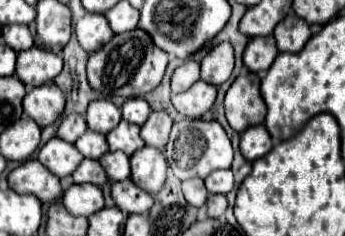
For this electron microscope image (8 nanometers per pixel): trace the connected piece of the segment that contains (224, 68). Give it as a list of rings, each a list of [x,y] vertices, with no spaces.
[[[231,43],[215,45],[201,61],[201,79],[211,85],[221,85],[233,71],[233,47]]]

